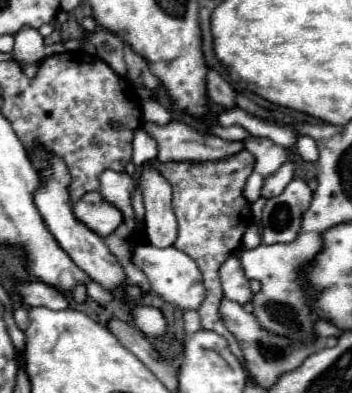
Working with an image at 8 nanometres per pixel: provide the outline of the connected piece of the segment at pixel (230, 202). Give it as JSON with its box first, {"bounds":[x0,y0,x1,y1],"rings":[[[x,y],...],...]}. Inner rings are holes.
{"bounds":[150,149,254,361],"rings":[[[242,149],[240,153],[234,153],[218,161],[166,161],[162,163],[158,159],[152,159],[150,165],[172,185],[172,193],[174,193],[172,205],[174,205],[174,213],[180,225],[180,235],[174,247],[190,255],[198,263],[202,277],[204,277],[206,299],[198,309],[202,327],[226,337],[230,351],[242,361],[242,351],[238,347],[238,341],[234,341],[234,335],[226,329],[218,313],[218,305],[224,299],[220,279],[218,279],[218,269],[222,261],[230,257],[230,253],[240,249],[242,235],[252,225],[252,205],[244,197],[244,185],[254,169],[254,155]],[[246,209],[248,209],[248,223],[246,223]]]}

